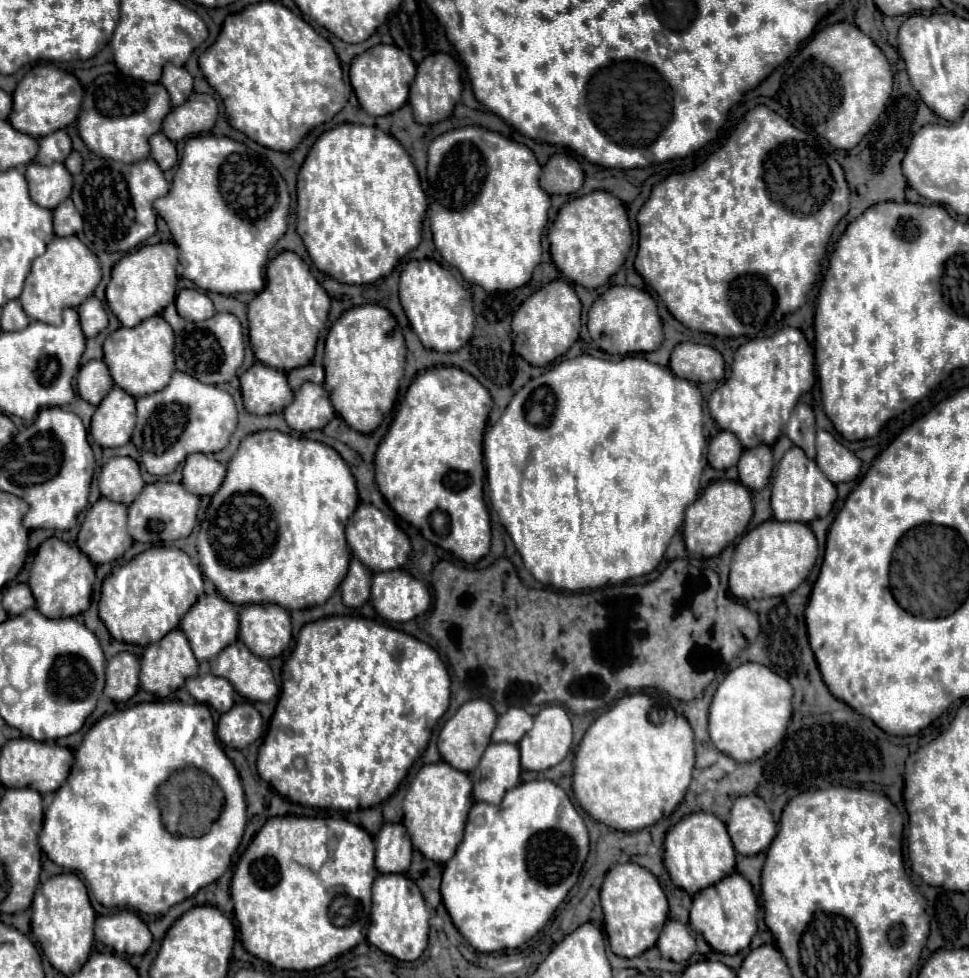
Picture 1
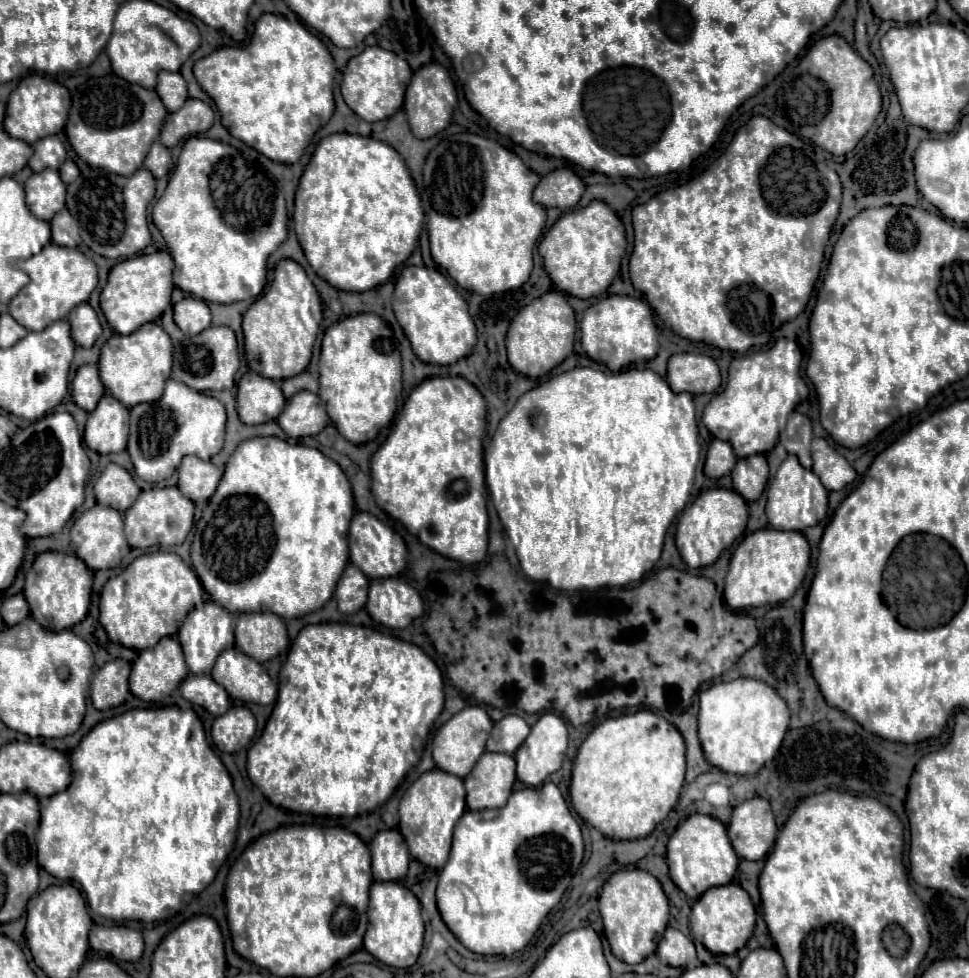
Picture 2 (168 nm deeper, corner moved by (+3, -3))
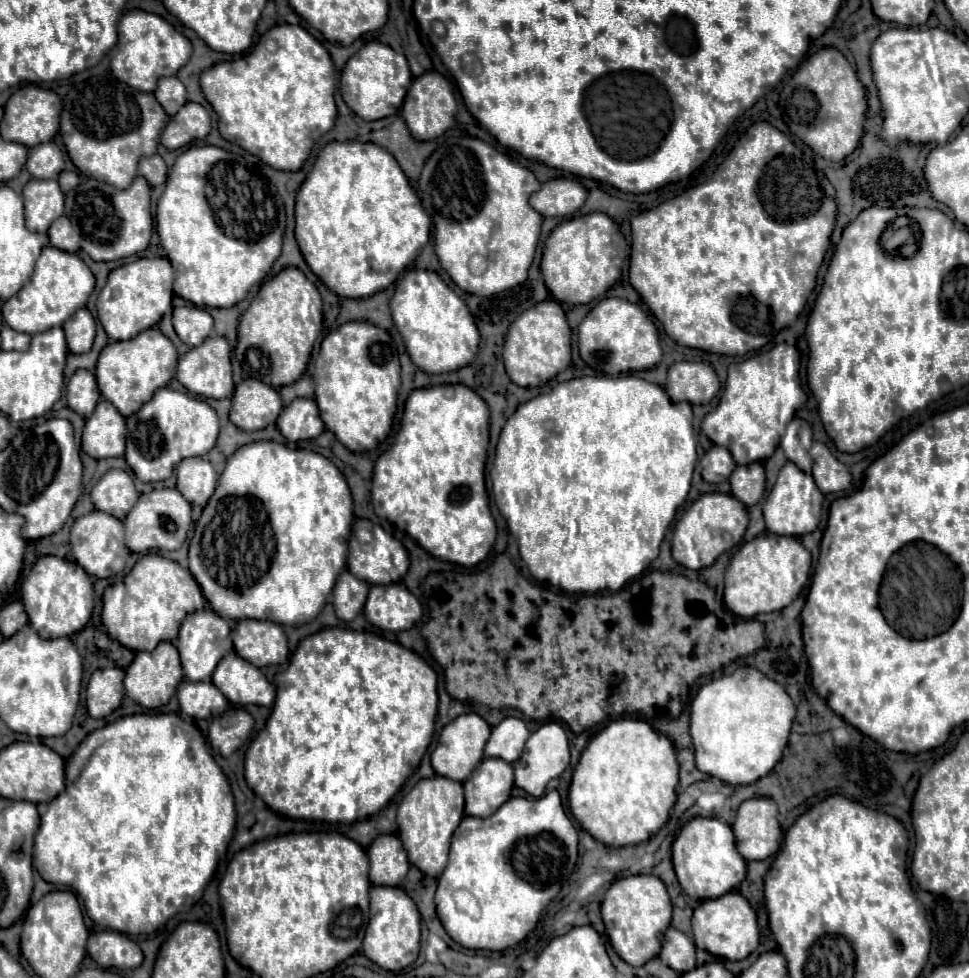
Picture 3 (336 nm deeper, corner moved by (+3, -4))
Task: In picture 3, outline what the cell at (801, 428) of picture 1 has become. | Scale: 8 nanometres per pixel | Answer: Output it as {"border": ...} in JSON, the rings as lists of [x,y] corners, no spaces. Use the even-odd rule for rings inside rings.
{"border":[[[794,417],[786,427],[786,432],[782,436],[782,450],[786,454],[788,460],[792,460],[802,472],[811,473],[812,458],[810,458],[809,450],[804,446],[811,446],[813,442],[812,431],[810,425],[803,419]],[[798,430],[800,430],[800,438],[798,438]],[[802,444],[805,444],[802,446]]]}

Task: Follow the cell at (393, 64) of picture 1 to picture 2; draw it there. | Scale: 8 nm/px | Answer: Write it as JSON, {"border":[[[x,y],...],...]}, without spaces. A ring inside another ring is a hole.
{"border":[[[366,47],[360,55],[352,57],[342,75],[342,97],[346,105],[364,121],[382,121],[394,115],[403,106],[406,85],[413,71],[402,57],[382,47]]]}

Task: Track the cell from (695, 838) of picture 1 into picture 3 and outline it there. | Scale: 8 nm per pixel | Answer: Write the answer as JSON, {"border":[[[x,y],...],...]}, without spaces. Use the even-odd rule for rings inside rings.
{"border":[[[692,818],[672,844],[672,864],[682,890],[694,900],[718,898],[736,890],[746,876],[746,860],[736,852],[732,828],[718,818]]]}

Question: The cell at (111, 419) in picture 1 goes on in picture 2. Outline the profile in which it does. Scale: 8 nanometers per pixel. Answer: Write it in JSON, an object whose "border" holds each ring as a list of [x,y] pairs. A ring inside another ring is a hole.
{"border":[[[104,395],[98,407],[88,415],[84,443],[100,455],[124,451],[128,441],[128,417],[128,409],[118,399]]]}

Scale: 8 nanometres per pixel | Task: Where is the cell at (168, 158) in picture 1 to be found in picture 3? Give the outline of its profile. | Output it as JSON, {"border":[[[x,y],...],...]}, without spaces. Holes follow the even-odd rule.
{"border":[[[152,154],[152,156],[140,158],[138,174],[144,176],[150,182],[150,186],[158,186],[158,184],[166,182],[168,168],[166,168],[166,164],[164,164],[164,160],[162,160],[160,154]]]}

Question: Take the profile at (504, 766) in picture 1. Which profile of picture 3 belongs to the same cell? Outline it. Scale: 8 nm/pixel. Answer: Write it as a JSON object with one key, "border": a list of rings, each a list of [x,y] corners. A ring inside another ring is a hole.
{"border":[[[484,758],[472,776],[464,782],[466,814],[488,818],[510,798],[514,770],[502,758]]]}

